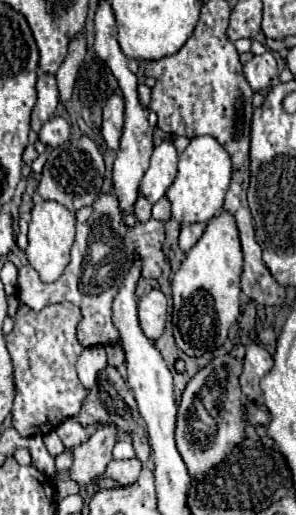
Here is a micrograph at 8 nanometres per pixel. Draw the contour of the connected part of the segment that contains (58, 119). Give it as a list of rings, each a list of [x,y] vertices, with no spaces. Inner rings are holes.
[[[52,116],[38,130],[38,140],[44,142],[46,146],[60,146],[68,138],[70,138],[70,124],[62,116]]]

